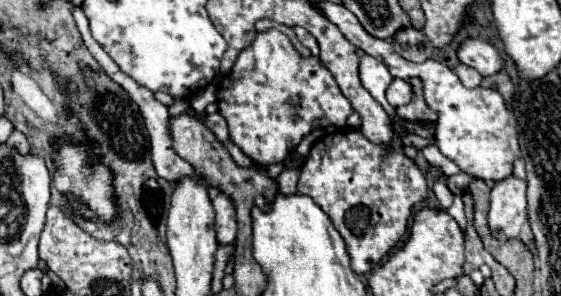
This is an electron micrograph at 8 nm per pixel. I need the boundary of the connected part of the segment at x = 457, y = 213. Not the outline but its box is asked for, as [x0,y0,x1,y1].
[447,194,467,232]

